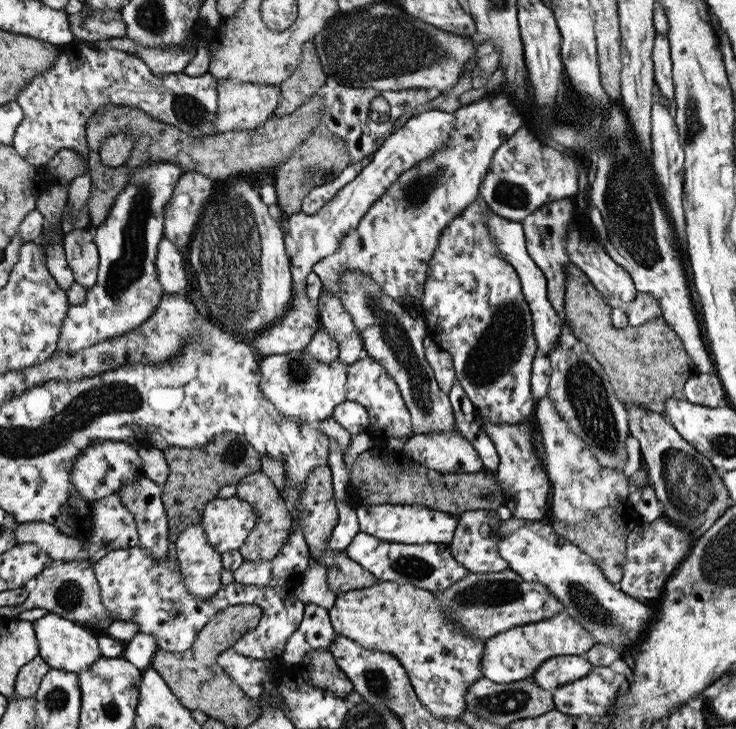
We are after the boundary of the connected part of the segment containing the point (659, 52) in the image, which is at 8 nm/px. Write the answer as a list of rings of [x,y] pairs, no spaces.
[[[657,34],[655,44],[653,44],[653,64],[655,64],[655,86],[659,86],[659,92],[663,94],[665,100],[671,100],[675,96],[675,86],[673,86],[673,60],[671,60],[671,50],[669,50],[669,38],[667,34]]]

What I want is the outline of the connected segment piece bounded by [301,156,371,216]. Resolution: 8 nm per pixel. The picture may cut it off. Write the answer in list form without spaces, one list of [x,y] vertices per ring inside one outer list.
[[[369,156],[357,160],[357,162],[351,164],[351,166],[347,166],[347,168],[339,174],[339,178],[335,178],[331,184],[325,184],[325,186],[321,186],[321,188],[313,188],[311,194],[305,196],[305,202],[303,202],[303,206],[301,206],[301,214],[311,214],[311,216],[317,214],[327,202],[331,202],[331,200],[335,198],[335,194],[337,194],[345,184],[353,182],[355,176],[359,176],[359,172],[361,172],[367,164],[371,164]]]

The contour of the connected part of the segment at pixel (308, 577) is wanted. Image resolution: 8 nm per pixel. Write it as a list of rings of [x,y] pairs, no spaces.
[[[313,562],[307,572],[297,578],[295,596],[305,604],[317,604],[325,610],[331,610],[337,604],[339,592],[329,586],[329,568],[325,564]]]

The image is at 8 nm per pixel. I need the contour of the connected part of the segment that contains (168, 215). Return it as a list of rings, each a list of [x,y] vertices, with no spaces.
[[[199,172],[183,174],[177,180],[177,192],[173,192],[173,200],[169,200],[169,208],[165,208],[165,240],[177,244],[179,252],[189,252],[189,240],[193,226],[197,222],[201,206],[205,206],[205,198],[211,192],[211,178]]]

